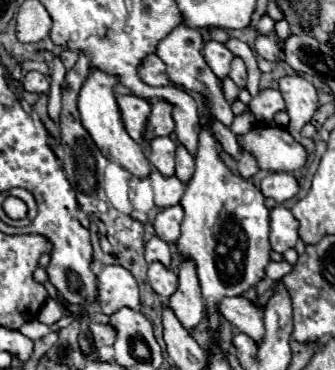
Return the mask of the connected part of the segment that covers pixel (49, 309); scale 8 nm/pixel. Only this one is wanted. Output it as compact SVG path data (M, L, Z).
M48 298L48 300L46 300L46 304L42 306L40 314L38 314L38 320L40 320L40 322L44 322L44 324L48 324L48 326L52 326L54 322L58 322L58 320L60 320L60 316L62 316L62 310L60 310L58 302L56 302L54 298Z

